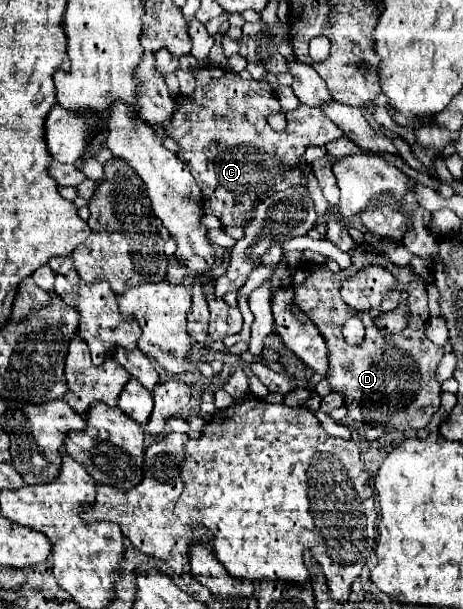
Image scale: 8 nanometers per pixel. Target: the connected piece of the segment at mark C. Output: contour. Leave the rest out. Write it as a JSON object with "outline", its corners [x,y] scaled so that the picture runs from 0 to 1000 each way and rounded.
{"outline":[[[458,107],[419,113],[415,120],[423,130],[419,153],[376,159],[376,186],[371,195],[354,202],[354,212],[376,232],[389,235],[384,255],[410,274],[423,300],[432,300],[441,350],[467,353],[479,363],[479,369],[523,373],[544,356],[544,343],[570,314],[592,314],[592,310],[605,314],[635,304],[657,304],[657,294],[648,291],[644,281],[644,268],[652,264],[657,245],[665,238],[704,238],[743,222],[691,179],[657,176],[657,172],[618,186],[622,205],[613,215],[592,215],[575,202],[575,195],[587,186],[605,182],[605,169],[592,156],[592,146],[579,136],[549,130],[536,133],[523,130],[514,120]]]}

